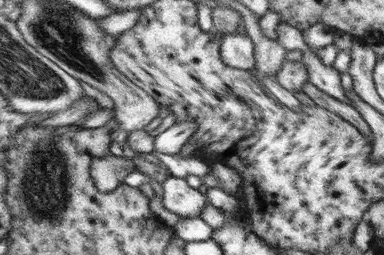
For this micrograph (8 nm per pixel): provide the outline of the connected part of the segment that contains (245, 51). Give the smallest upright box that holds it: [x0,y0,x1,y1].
[222,34,255,68]

